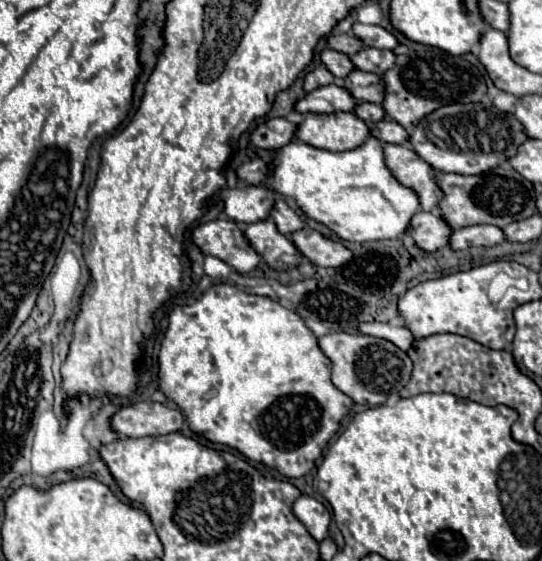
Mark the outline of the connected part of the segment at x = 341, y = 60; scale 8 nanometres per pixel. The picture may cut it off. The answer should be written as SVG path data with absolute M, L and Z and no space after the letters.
M325 48L321 50L321 64L337 78L337 82L343 80L343 76L347 76L355 66L351 64L349 56L347 54L341 54L341 52L335 52L331 48Z

